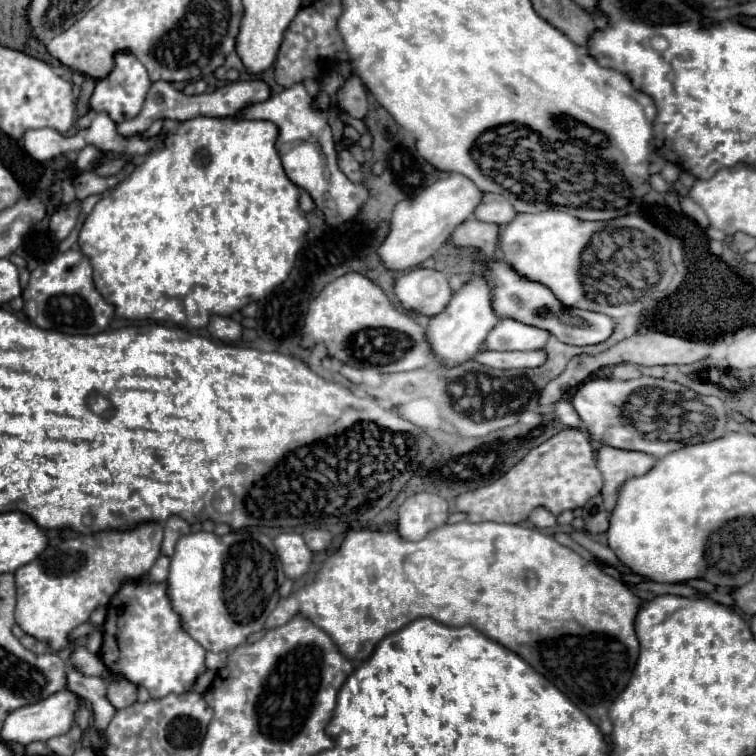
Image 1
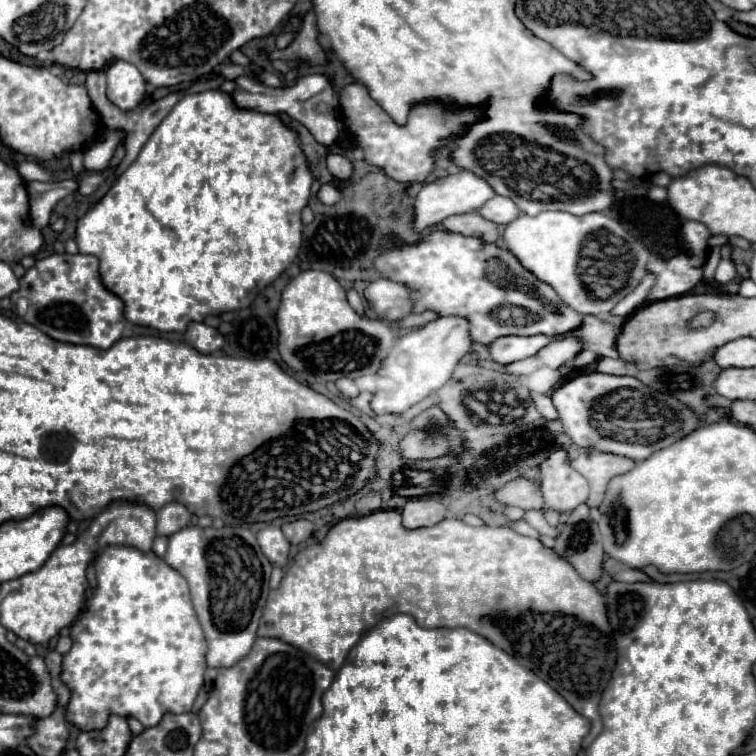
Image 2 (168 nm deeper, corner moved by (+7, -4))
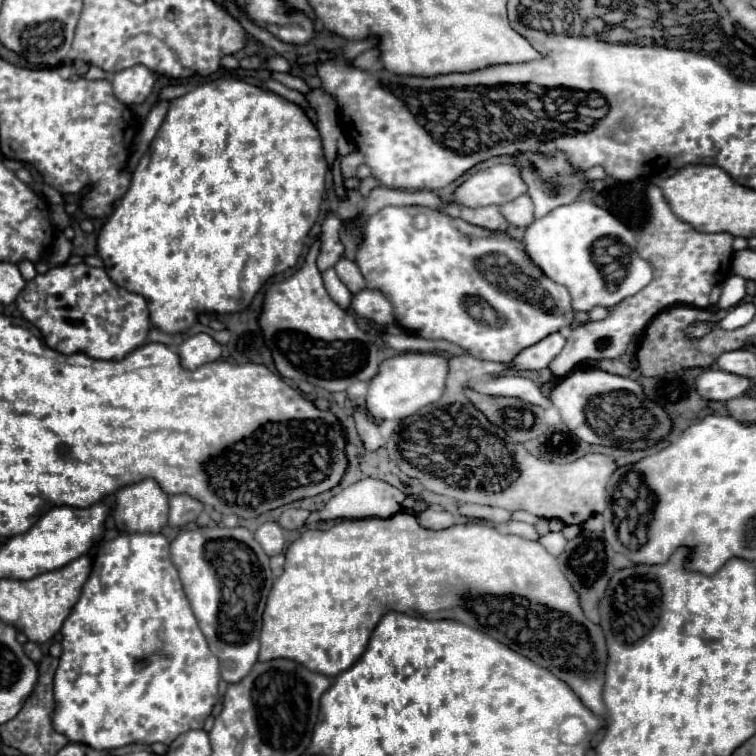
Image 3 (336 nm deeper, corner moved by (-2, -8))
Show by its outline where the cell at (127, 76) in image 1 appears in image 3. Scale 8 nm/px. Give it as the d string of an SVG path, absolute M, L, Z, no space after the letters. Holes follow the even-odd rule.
M135 64L113 76L115 98L125 102L127 106L143 104L147 96L153 92L153 84L155 84L155 74L143 64Z

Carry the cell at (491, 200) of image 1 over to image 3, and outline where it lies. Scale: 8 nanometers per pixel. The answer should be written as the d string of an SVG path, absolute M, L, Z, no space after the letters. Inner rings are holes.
M523 194L511 202L505 202L501 206L501 214L505 214L505 218L515 226L529 226L533 222L533 200L529 194Z

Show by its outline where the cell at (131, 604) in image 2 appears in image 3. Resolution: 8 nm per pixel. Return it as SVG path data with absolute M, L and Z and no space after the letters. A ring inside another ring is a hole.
M145 532L145 534L119 534L117 538L103 542L99 546L97 554L93 556L91 574L83 586L81 598L71 608L71 614L67 616L67 620L61 626L61 634L63 634L63 640L61 640L63 654L59 658L59 666L57 666L55 678L53 678L53 694L55 694L53 728L59 734L65 734L69 738L69 742L85 744L85 746L91 746L95 750L121 748L121 746L129 746L129 744L145 744L145 746L151 746L155 742L171 744L179 734L183 734L187 730L201 730L207 716L213 712L213 706L219 700L219 680L221 680L219 662L211 654L207 640L205 640L203 632L199 630L199 624L193 616L189 600L185 598L179 574L169 560L169 540L163 534L149 534L149 532Z

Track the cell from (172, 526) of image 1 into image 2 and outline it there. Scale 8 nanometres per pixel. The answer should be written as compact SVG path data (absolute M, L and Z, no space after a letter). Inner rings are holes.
M166 504L156 512L156 534L158 536L172 536L176 534L176 530L182 530L184 526L188 526L190 522L190 512L178 504Z

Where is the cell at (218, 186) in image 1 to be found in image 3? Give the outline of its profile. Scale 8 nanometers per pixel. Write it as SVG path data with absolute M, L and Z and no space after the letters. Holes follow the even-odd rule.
M237 78L209 80L169 102L167 116L161 128L157 130L157 136L149 144L147 152L141 156L133 172L133 180L127 194L119 200L113 214L107 218L107 224L99 232L99 240L97 240L99 258L105 262L105 272L117 286L141 294L147 300L151 322L159 330L169 334L183 334L197 322L199 314L229 314L229 312L245 310L251 304L257 290L271 276L285 272L297 264L303 252L305 236L309 234L311 226L319 216L319 206L325 192L325 174L327 174L327 162L323 158L323 144L319 130L315 128L315 124L309 120L309 116L301 106L281 98L275 92L269 92L261 86Z

